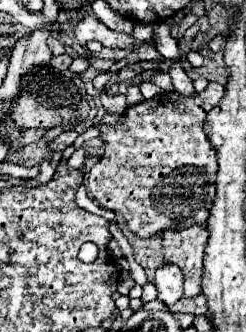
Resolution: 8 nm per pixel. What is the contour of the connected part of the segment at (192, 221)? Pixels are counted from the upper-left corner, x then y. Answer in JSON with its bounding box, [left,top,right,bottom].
[87,83,225,237]

